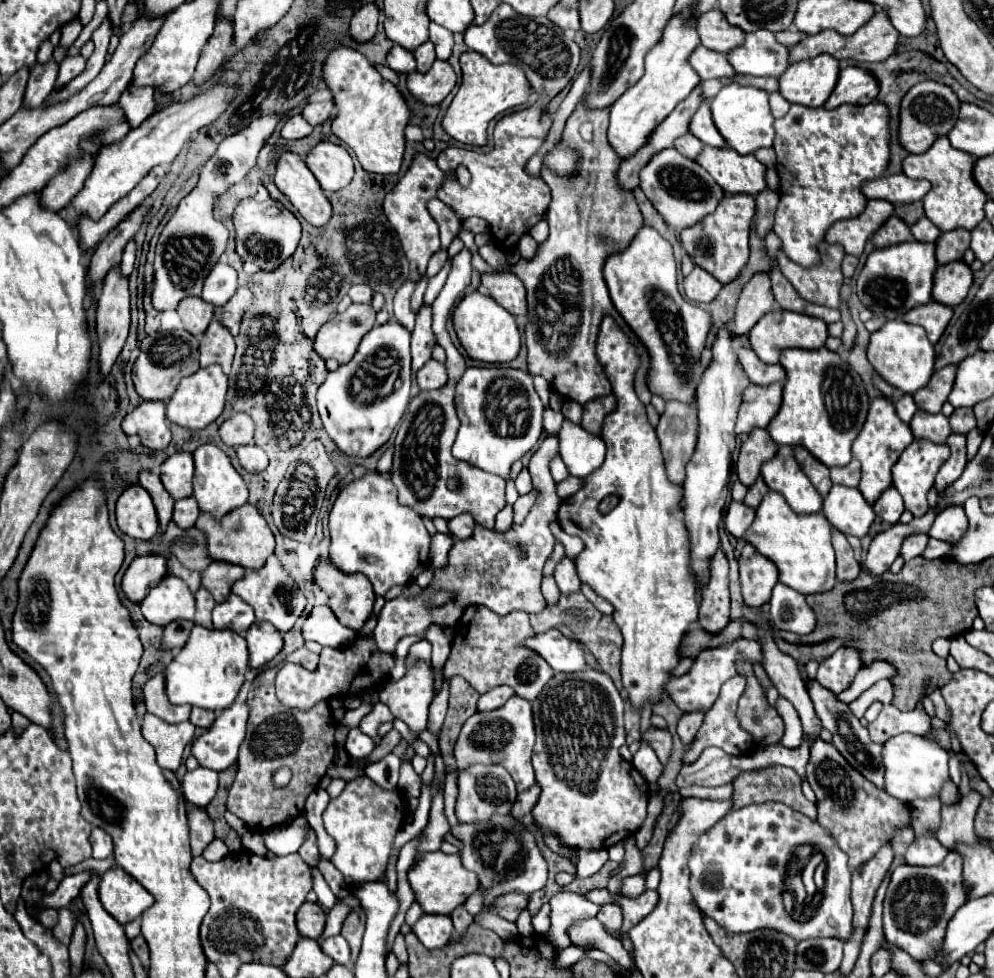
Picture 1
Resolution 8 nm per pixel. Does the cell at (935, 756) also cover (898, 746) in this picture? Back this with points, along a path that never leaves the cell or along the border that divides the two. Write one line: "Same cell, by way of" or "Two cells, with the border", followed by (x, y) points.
Same cell, by way of (917, 754)

